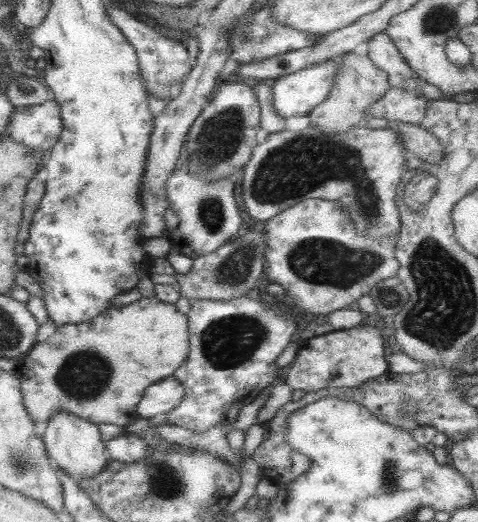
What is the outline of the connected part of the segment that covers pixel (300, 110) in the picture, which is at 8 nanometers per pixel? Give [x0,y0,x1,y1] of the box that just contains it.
[271,58,337,119]

